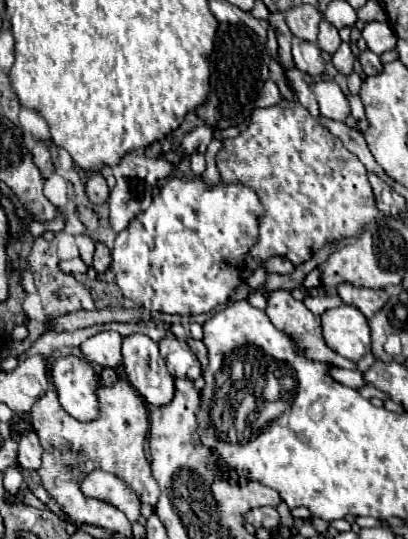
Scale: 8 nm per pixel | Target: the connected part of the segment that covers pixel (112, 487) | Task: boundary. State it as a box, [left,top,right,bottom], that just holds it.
[81,470,141,522]

